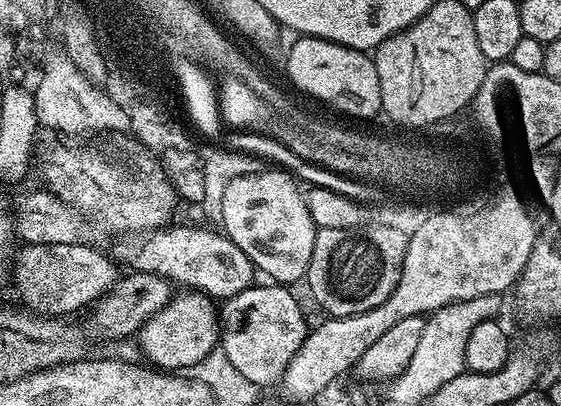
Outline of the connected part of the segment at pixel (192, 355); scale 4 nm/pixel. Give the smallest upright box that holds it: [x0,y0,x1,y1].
[138,291,220,371]

